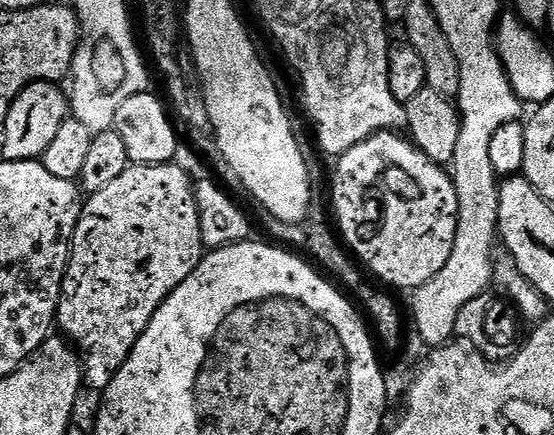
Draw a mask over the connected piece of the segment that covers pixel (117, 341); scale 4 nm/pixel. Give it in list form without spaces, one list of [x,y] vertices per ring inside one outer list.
[[[179,163],[171,164],[132,164],[126,170],[126,174],[121,174],[116,181],[110,182],[106,190],[98,190],[91,193],[83,201],[80,209],[80,221],[76,227],[76,233],[72,235],[72,246],[68,258],[68,268],[64,271],[64,285],[60,287],[60,307],[56,309],[56,324],[59,331],[74,345],[84,370],[84,384],[92,387],[96,394],[103,394],[114,382],[114,374],[130,358],[130,350],[138,342],[138,338],[146,330],[150,318],[164,304],[164,300],[177,288],[190,274],[198,267],[200,261],[206,255],[206,249],[202,242],[202,230],[200,229],[200,211],[196,205],[196,190],[193,181],[188,181],[188,176],[179,168]]]

